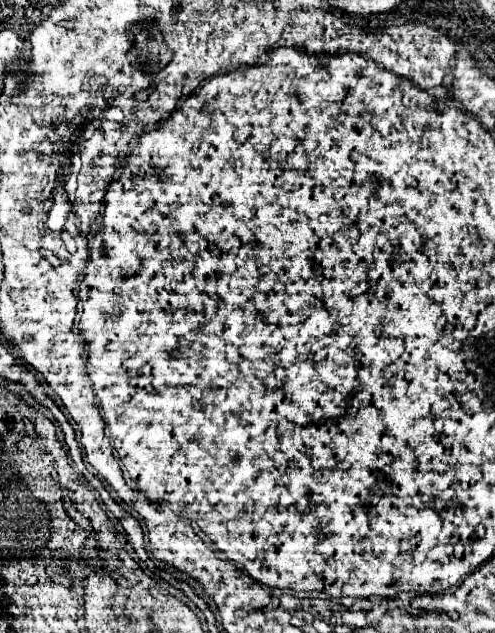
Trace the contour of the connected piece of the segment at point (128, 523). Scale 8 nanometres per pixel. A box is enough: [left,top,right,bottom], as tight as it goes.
[120,515,153,572]

